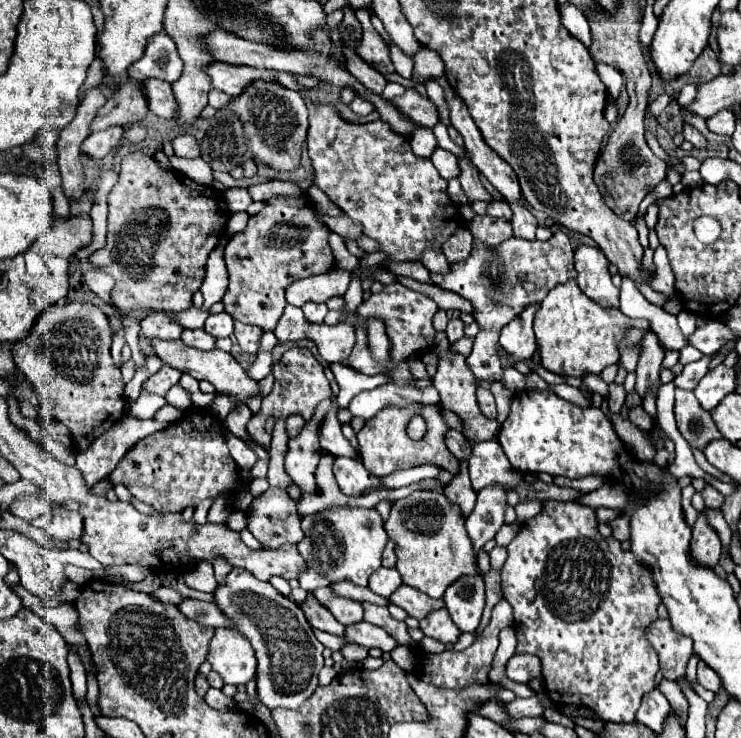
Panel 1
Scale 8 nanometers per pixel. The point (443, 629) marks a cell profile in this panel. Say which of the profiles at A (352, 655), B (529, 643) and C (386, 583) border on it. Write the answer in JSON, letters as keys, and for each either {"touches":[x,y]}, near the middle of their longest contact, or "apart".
{"A":"apart","B":"apart","C":"apart"}

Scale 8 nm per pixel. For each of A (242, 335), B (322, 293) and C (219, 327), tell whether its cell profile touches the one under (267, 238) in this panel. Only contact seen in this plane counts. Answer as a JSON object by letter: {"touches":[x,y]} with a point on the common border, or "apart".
{"A":{"touches":[250,324]},"B":{"touches":[303,279]},"C":{"touches":[231,314]}}

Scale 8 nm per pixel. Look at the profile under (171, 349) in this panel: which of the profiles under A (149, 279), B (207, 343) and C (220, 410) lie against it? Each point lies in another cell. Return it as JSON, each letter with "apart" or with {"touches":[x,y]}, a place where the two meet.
{"A":"apart","B":{"touches":[195,346]},"C":{"touches":[227,397]}}

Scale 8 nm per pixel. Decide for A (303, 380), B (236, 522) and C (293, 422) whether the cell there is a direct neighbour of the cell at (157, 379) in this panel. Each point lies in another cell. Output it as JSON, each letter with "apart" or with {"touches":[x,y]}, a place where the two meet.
{"A":"apart","B":"apart","C":"apart"}

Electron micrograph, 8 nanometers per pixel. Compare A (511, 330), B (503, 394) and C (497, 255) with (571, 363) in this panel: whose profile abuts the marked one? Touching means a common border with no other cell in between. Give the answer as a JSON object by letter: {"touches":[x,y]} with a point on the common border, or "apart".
{"A":{"touches":[533,324]},"B":"apart","C":{"touches":[554,287]}}

